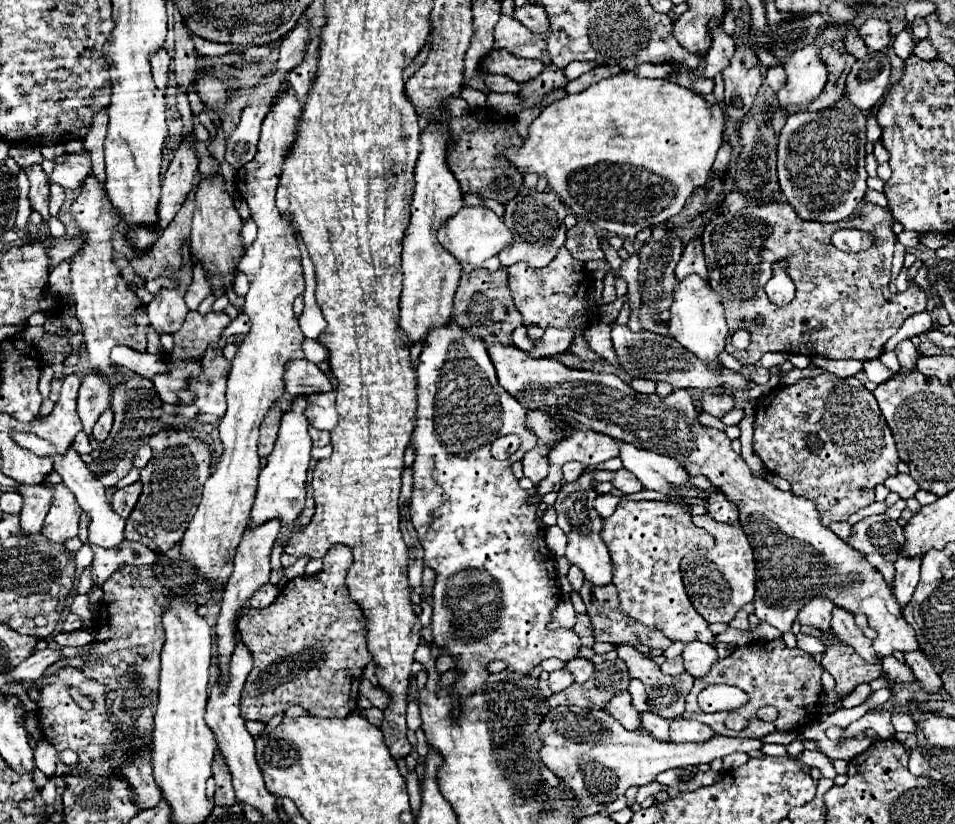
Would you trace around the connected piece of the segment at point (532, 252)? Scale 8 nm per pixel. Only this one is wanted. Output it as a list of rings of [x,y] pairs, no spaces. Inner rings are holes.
[[[520,190],[508,204],[506,204],[506,214],[504,222],[508,224],[508,230],[512,232],[512,246],[506,248],[504,252],[498,254],[502,266],[512,266],[518,262],[528,264],[530,268],[542,268],[546,266],[556,252],[564,246],[566,240],[566,228],[564,228],[564,218],[568,210],[566,206],[552,194],[552,192],[538,192],[538,190]]]

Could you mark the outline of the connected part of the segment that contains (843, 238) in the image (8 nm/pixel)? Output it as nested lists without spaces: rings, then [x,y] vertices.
[[[836,230],[832,234],[832,244],[838,248],[838,250],[844,250],[844,252],[862,252],[862,250],[868,250],[870,246],[874,246],[874,238],[870,232],[864,232],[864,230]]]

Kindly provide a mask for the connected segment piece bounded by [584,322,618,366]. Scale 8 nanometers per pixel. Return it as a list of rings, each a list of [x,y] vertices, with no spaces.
[[[594,322],[594,324],[586,326],[584,340],[588,340],[588,348],[592,348],[592,352],[596,352],[600,358],[608,360],[610,364],[618,366],[618,360],[616,360],[614,348],[612,348],[612,340],[610,340],[610,324]]]

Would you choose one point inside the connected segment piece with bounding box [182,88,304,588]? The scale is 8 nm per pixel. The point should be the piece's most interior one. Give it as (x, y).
(256, 381)

